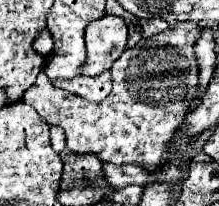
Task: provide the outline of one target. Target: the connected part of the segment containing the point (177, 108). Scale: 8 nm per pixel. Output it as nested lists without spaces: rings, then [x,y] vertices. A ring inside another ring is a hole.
[[[191,22],[175,24],[165,32],[159,32],[157,38],[139,40],[135,48],[127,48],[111,66],[113,74],[113,90],[101,102],[89,102],[81,96],[75,96],[63,88],[53,86],[51,78],[45,74],[45,66],[41,68],[37,82],[23,94],[23,102],[31,104],[41,118],[49,124],[57,124],[67,134],[67,150],[77,154],[95,154],[101,162],[113,164],[139,164],[145,170],[153,172],[167,154],[169,142],[175,136],[175,130],[183,122],[183,108],[187,108],[187,100],[191,100],[191,92],[195,92],[197,84],[197,64],[193,54],[193,44],[199,38],[199,26]]]

